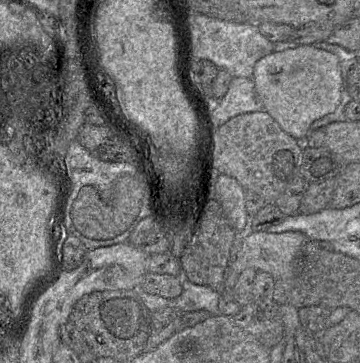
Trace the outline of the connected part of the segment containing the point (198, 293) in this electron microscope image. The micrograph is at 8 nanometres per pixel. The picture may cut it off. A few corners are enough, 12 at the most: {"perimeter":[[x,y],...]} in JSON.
{"perimeter":[[182,279],[170,305],[177,313],[206,310],[221,315],[221,293]]}

